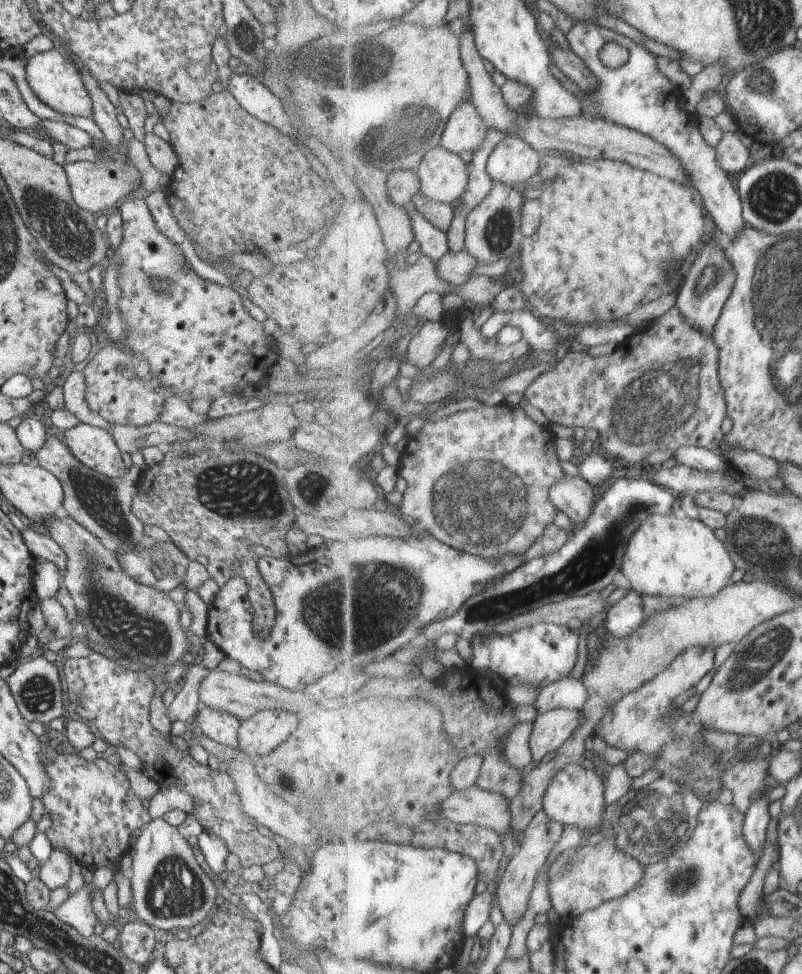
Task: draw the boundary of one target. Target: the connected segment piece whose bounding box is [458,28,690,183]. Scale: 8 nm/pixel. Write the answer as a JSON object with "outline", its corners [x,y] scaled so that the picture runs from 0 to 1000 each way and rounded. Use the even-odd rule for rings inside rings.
{"outline":[[[589,29],[580,34],[574,34],[571,38],[572,45],[575,45],[576,64],[581,68],[586,80],[585,101],[592,106],[608,130],[617,130],[623,134],[637,137],[638,140],[655,143],[675,158],[680,158],[683,154],[697,154],[704,160],[719,163],[767,163],[787,167],[791,171],[812,176],[840,186],[860,187],[860,181],[850,164],[830,150],[827,150],[827,147],[799,134],[774,129],[752,120],[729,117],[719,121],[697,123],[678,122],[666,116],[650,120],[645,113],[637,113],[632,110],[630,103],[625,100],[625,90],[617,86],[612,74],[607,72],[607,66],[595,49]]]}

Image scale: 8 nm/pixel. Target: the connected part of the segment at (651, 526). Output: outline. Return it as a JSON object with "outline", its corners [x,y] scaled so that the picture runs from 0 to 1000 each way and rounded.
{"outline":[[[845,524],[828,529],[812,529],[791,546],[781,563],[776,587],[800,612],[868,615],[890,613],[911,600],[918,577],[909,562],[872,533],[859,532]]]}

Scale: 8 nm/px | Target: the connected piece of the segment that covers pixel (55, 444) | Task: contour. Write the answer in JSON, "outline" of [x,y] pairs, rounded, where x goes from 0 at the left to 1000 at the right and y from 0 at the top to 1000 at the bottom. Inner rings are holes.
{"outline":[[[62,445],[59,446],[57,453],[52,459],[41,467],[47,477],[59,485],[62,485],[77,499],[80,507],[77,520],[81,526],[84,526],[85,532],[96,535],[106,544],[110,544],[116,550],[130,556],[130,559],[137,560],[141,563],[150,563],[155,568],[163,568],[167,564],[173,563],[173,554],[178,550],[178,538],[162,523],[163,511],[166,511],[171,500],[171,478],[165,476],[156,489],[148,492],[120,486],[102,477],[86,464],[86,461]]]}

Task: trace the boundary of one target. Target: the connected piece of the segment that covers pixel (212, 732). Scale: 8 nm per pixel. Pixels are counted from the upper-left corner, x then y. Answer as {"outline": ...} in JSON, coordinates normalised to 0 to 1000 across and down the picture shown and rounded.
{"outline":[[[254,726],[244,734],[243,745],[258,758],[263,758],[271,764],[278,764],[286,768],[294,768],[298,763],[298,745],[303,740],[289,733]]]}

